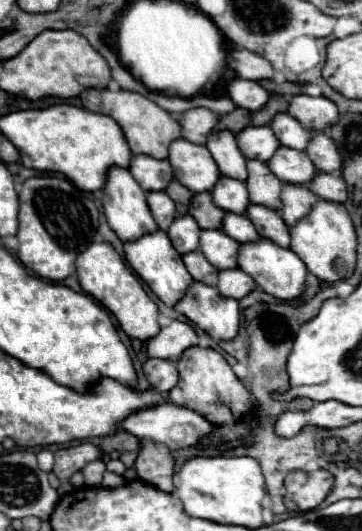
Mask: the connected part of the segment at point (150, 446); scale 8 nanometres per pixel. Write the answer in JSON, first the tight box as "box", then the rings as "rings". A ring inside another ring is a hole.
{"box":[137,441,175,493],"rings":[[[141,441],[137,463],[141,461],[141,479],[165,493],[173,493],[173,465],[175,459],[171,457],[169,449],[161,449],[161,443],[155,441]]]}

